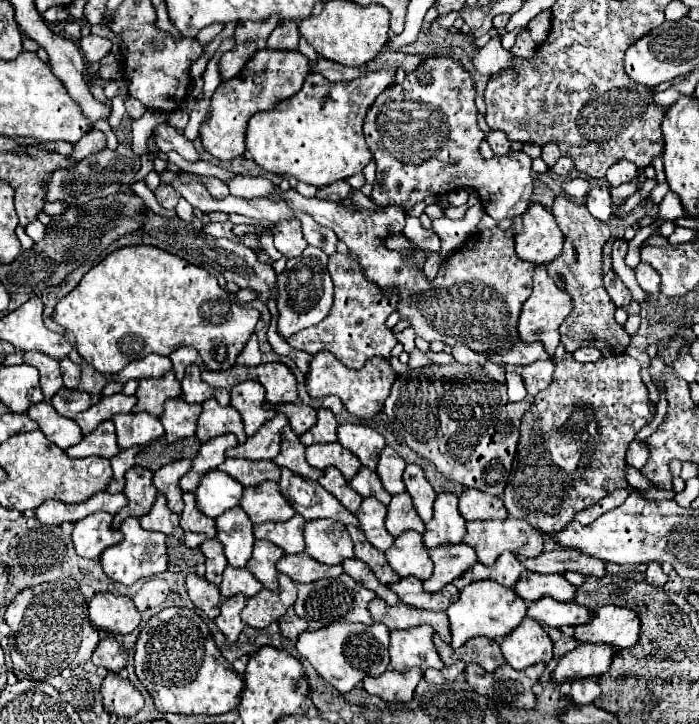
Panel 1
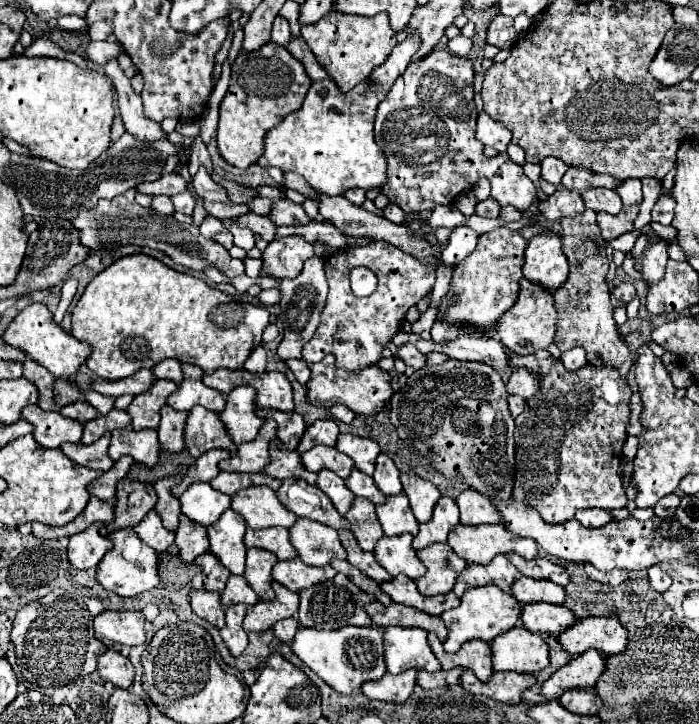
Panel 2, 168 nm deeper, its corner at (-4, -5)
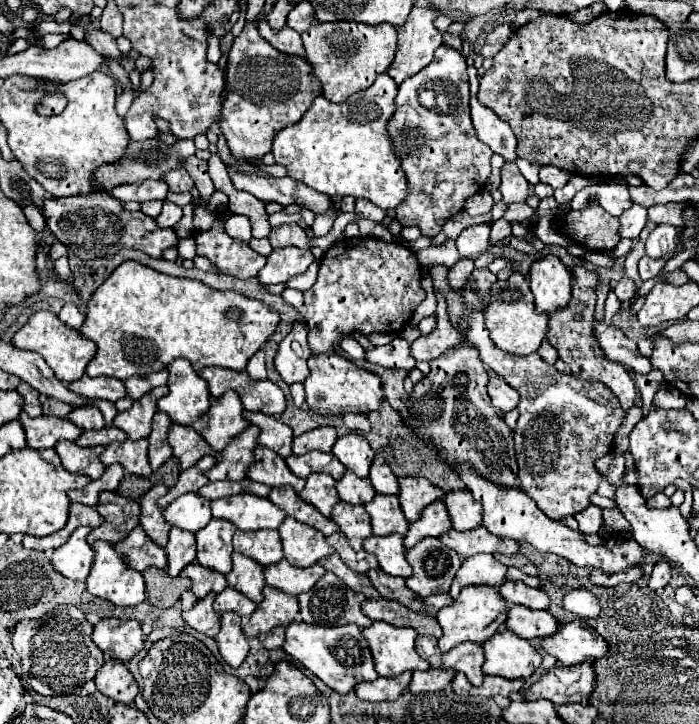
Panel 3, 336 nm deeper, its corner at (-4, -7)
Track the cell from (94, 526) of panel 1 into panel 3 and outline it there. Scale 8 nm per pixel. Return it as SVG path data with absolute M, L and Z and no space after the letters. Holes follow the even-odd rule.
M90 526L74 530L74 534L68 538L66 544L54 550L52 554L52 566L66 578L72 580L86 580L94 562L94 548L88 544L86 536L90 534Z

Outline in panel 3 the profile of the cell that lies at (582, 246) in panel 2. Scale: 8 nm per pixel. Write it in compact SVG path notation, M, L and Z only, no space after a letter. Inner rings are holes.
M586 266L572 268L572 298L564 308L558 308L550 314L548 342L558 350L558 356L572 368L572 376L588 380L588 382L606 384L618 396L622 408L628 410L636 398L636 384L622 364L612 362L604 356L604 352L596 340L596 334L594 334L596 284L598 284L598 274L594 270L588 270Z

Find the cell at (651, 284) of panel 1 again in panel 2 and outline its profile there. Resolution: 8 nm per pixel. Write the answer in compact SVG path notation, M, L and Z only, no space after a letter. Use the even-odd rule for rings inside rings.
M652 242L644 254L642 254L642 276L650 282L656 284L666 268L668 262L668 242Z

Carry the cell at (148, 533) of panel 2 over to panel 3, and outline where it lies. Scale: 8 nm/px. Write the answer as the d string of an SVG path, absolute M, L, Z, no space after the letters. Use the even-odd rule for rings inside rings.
M138 526L134 528L128 538L124 538L118 546L118 552L126 554L126 562L130 562L130 566L134 566L134 570L144 572L148 566L156 566L156 568L166 568L168 566L168 554L164 548L160 548L158 544L154 544L154 540L150 540L150 536Z

